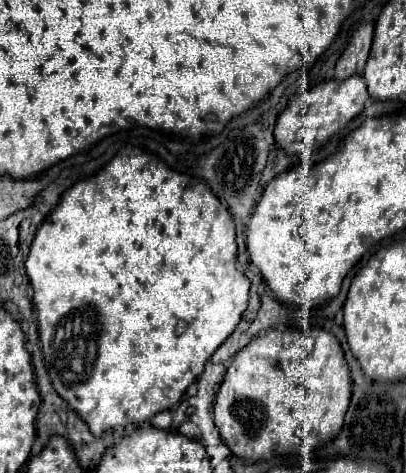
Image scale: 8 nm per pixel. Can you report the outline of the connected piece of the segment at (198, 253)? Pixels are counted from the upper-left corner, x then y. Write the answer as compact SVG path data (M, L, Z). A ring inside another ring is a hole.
M129 148L115 154L113 160L97 174L75 182L71 188L63 192L57 208L39 226L25 268L33 286L33 304L37 308L39 338L51 382L59 396L65 396L69 406L89 424L91 432L95 432L97 436L105 430L113 430L115 426L143 424L151 420L153 414L175 406L185 394L187 386L193 380L197 380L197 376L203 372L203 366L211 358L211 354L235 330L237 322L243 316L243 310L247 308L251 288L251 280L237 270L235 220L229 208L225 208L219 202L219 198L203 179L180 173L167 166L163 160L159 160L155 154L137 148ZM183 320L187 322L187 330L183 334L177 334L175 328Z

